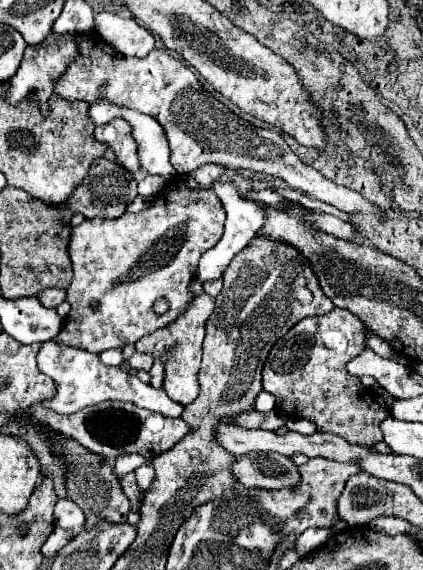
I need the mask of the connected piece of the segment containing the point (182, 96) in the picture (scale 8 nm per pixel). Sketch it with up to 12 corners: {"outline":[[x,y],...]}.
{"outline":[[96,31],[56,81],[64,99],[154,115],[170,163],[282,177],[346,213],[386,211],[252,127],[166,49],[122,57]]}

